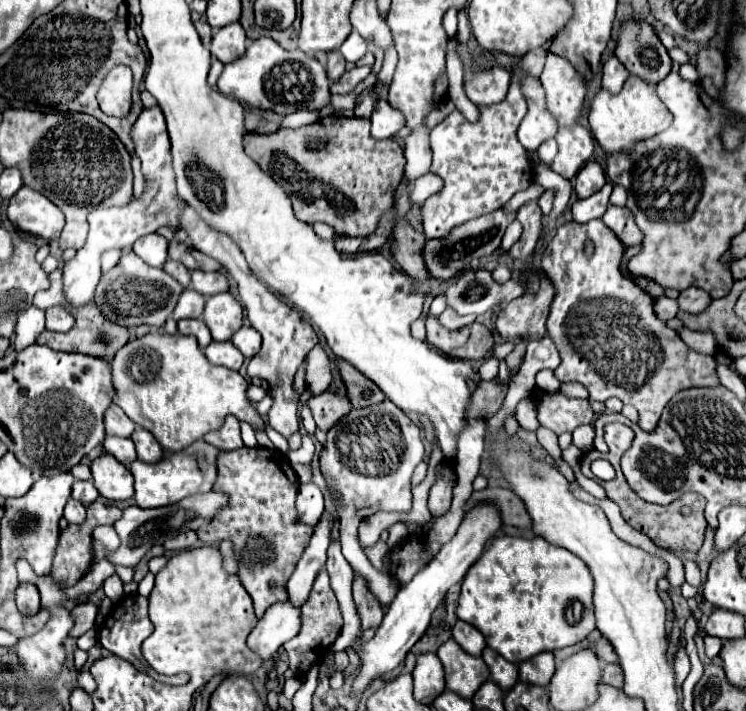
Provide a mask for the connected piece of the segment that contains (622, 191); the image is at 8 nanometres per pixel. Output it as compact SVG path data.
M614 185L613 191L610 195L610 204L624 207L628 198L627 189L620 185Z

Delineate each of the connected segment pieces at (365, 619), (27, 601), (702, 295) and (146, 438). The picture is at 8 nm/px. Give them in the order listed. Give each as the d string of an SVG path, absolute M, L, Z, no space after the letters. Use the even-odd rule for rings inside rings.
M355 575L353 581L353 599L357 603L357 613L361 615L361 629L377 629L383 619L383 607L381 603L369 593L367 583L361 575Z
M21 583L15 591L17 609L23 615L35 615L39 611L39 591L33 583Z
M689 287L689 289L681 291L677 301L679 301L679 309L699 313L699 311L703 311L703 307L709 305L711 295L707 291L701 291L699 287Z
M137 427L137 431L133 433L131 439L133 439L135 447L137 447L137 457L141 461L145 461L145 463L157 463L157 459L161 459L163 447L157 443L157 439L149 431Z

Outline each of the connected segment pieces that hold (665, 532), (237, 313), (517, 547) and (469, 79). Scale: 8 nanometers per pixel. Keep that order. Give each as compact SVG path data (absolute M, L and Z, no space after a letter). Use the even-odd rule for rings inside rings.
M589 451L589 453L585 453L583 459L581 459L581 473L583 473L585 477L589 477L589 479L595 479L601 487L605 487L607 497L609 497L611 501L617 501L623 519L625 519L631 527L635 527L637 531L643 531L657 547L661 547L661 549L673 549L673 551L699 551L701 545L703 545L705 529L707 529L707 521L705 521L705 517L703 517L705 499L703 499L701 495L697 495L697 493L687 493L687 501L685 501L685 499L677 499L677 501L673 501L673 503L669 503L669 505L665 505L665 507L645 503L645 501L643 501L641 497L637 497L637 495L633 493L633 489L625 483L625 477L623 477L623 473L621 473L621 469L619 469L619 457L621 457L621 455L615 455L613 451L609 451L609 453ZM599 457L607 459L607 461L615 467L617 477L615 477L613 481L601 481L601 479L597 479L597 477L591 473L589 465L593 463L593 459L599 459ZM685 505L691 507L691 515L687 515L687 517L681 515L681 507L685 507Z
M217 293L207 299L203 321L207 323L215 341L229 341L243 325L243 307L231 293Z
M505 535L493 539L491 547L473 563L473 567L469 567L461 587L457 617L477 627L485 635L487 647L499 651L511 663L521 663L537 653L563 649L583 641L595 629L591 597L593 577L587 565L571 551L553 547L543 537L523 539Z
M493 67L493 71L467 71L465 93L475 105L491 105L505 99L509 91L511 75L503 67Z

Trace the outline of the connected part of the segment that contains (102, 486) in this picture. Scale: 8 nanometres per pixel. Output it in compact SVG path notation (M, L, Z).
M105 453L91 463L93 483L97 491L109 501L127 501L133 497L133 475L131 471L117 463L113 455Z

